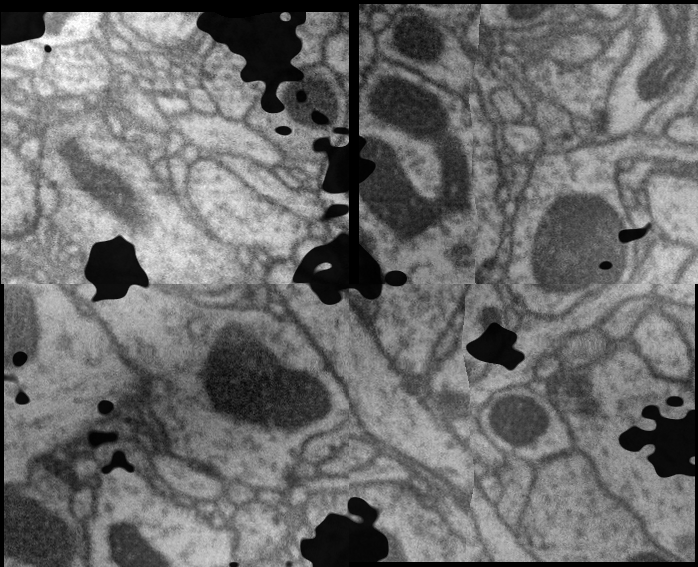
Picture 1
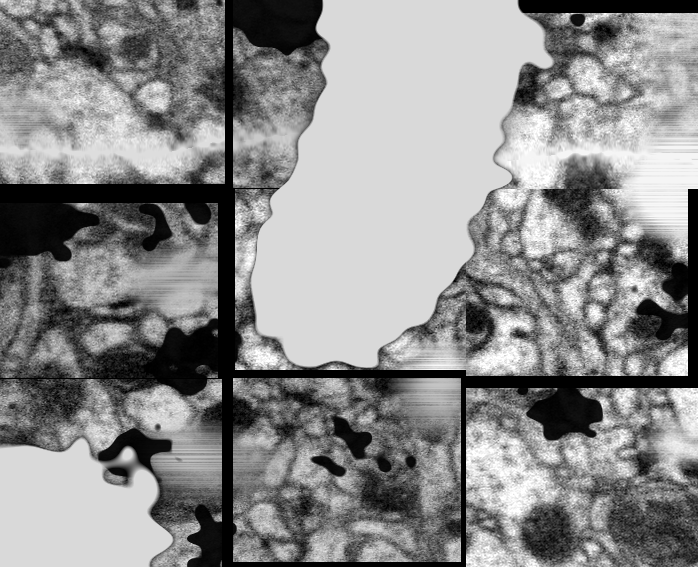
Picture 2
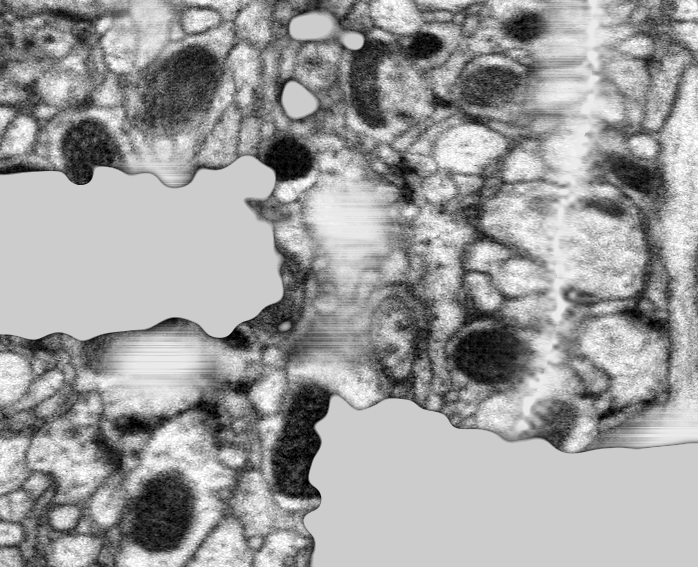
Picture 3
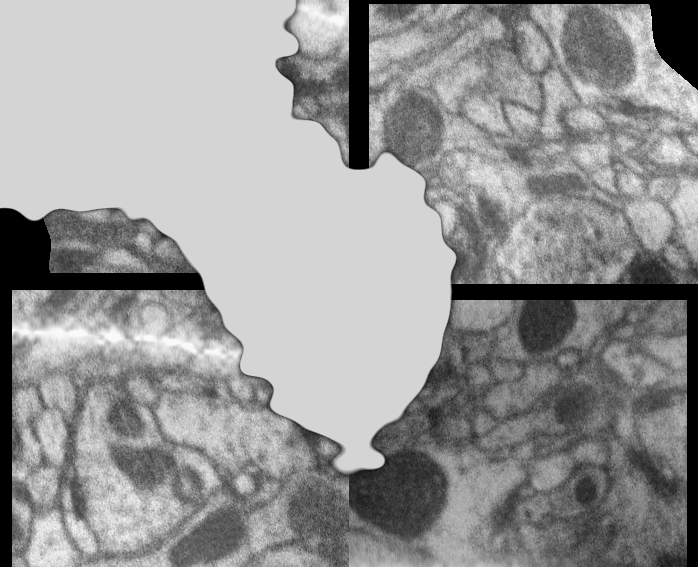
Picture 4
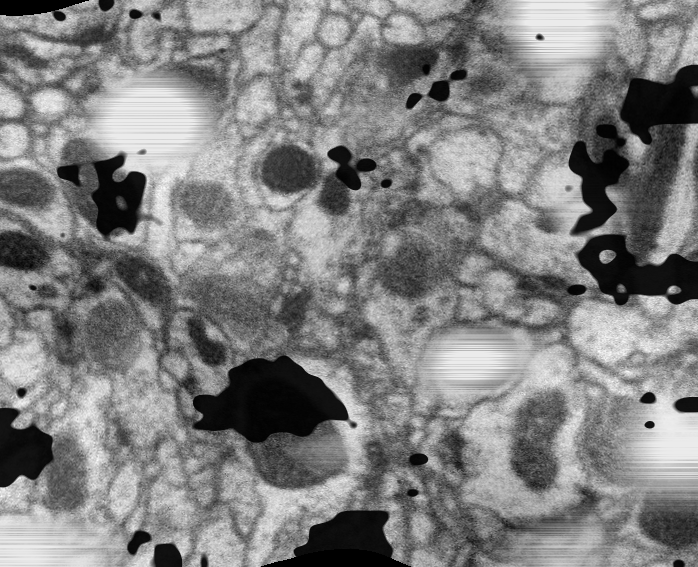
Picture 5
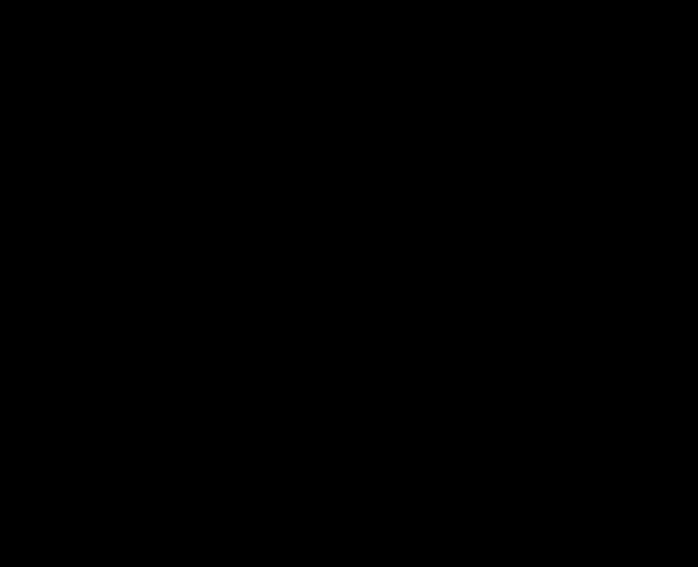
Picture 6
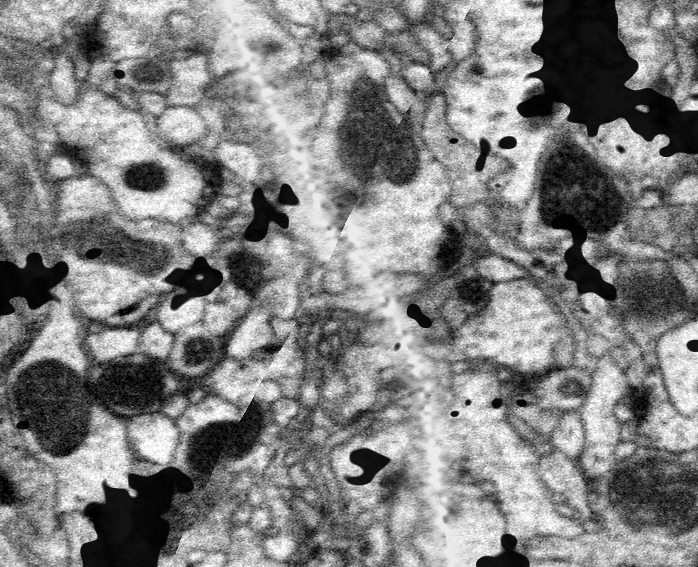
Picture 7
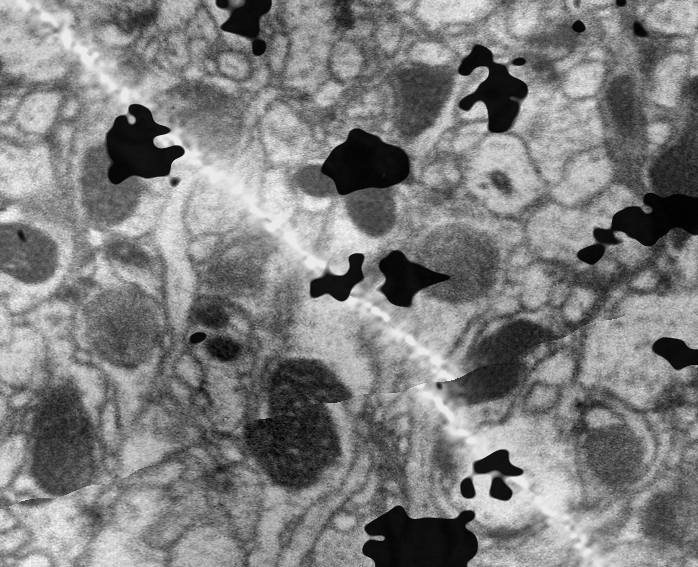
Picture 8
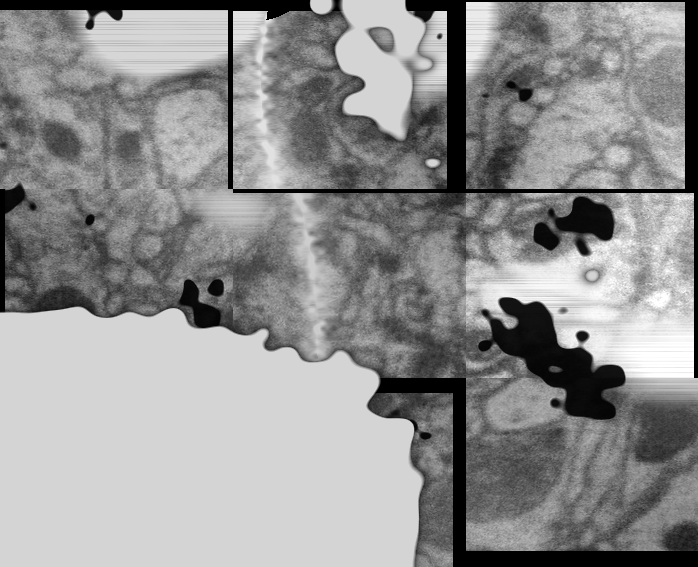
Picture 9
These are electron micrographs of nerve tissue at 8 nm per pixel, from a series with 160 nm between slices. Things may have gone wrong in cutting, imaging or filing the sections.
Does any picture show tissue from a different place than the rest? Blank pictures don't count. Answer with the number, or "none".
1

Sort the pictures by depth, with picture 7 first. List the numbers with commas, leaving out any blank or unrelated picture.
7, 2, 9, 4, 3, 5, 8

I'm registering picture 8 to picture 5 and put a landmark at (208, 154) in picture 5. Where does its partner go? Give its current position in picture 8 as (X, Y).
(235, 168)

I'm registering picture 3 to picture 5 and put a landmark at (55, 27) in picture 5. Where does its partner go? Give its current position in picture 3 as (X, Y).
(71, 5)

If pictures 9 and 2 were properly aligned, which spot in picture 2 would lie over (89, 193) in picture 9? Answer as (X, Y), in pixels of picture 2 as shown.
(613, 200)

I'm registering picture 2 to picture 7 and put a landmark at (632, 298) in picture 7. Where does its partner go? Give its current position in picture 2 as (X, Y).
(631, 319)

